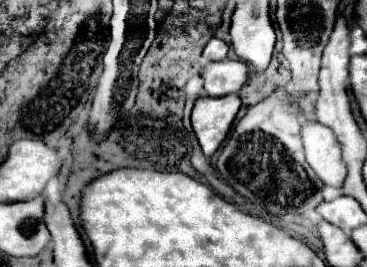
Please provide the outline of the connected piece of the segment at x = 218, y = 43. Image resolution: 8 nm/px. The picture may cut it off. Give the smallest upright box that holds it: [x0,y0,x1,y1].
[203,37,229,61]

